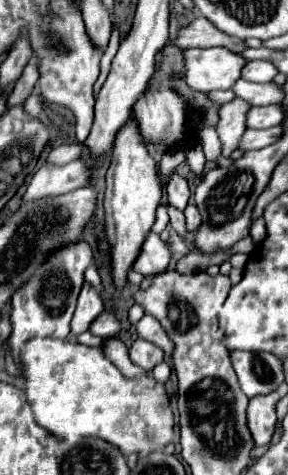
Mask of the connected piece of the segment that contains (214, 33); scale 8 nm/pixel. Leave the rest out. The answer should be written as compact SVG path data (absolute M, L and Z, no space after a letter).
M197 17L189 25L181 27L179 35L175 37L175 45L179 45L181 49L189 49L189 47L227 47L229 51L235 51L235 53L241 53L245 49L245 43L241 39L225 35L205 17Z

